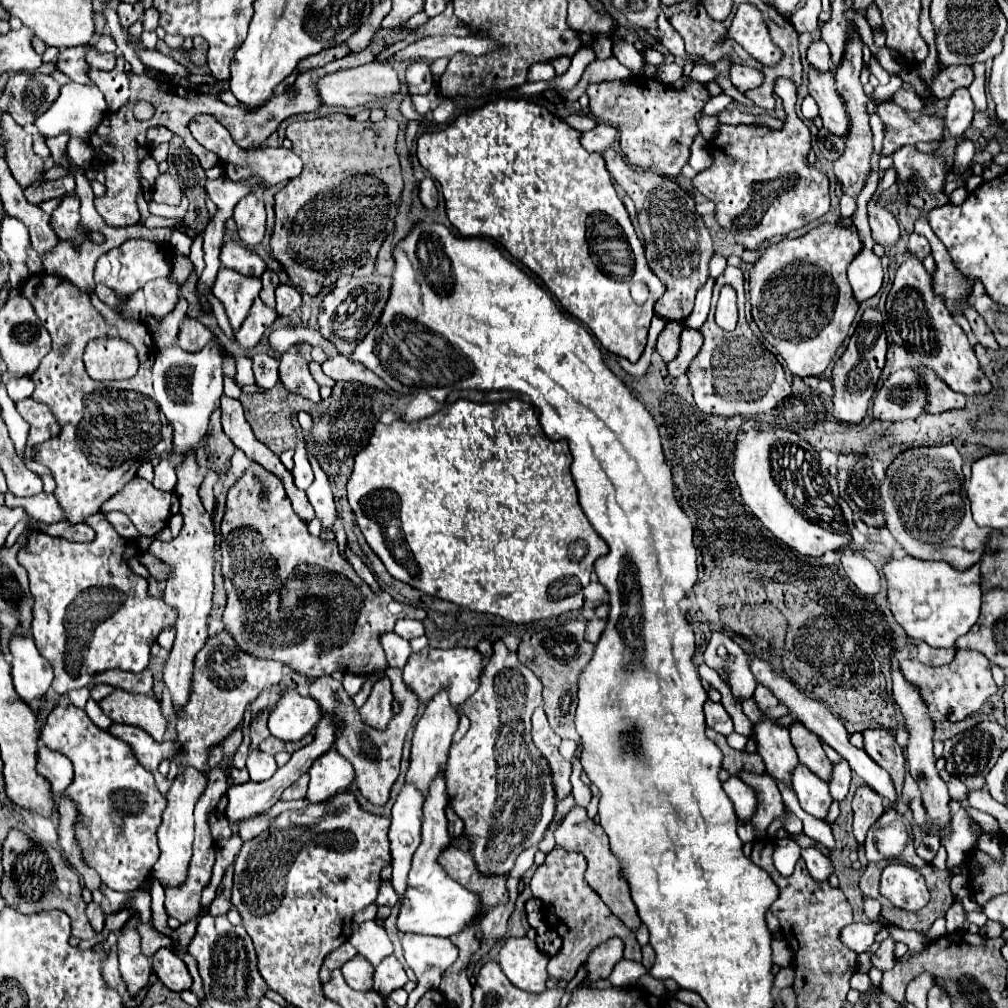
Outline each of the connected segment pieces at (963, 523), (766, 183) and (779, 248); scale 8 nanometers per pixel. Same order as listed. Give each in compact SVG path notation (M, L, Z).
M954 445L904 451L890 465L880 493L886 527L908 555L944 561L958 571L966 571L980 561L992 529L980 529L972 519L964 489L962 457Z
M790 111L784 119L784 127L774 131L758 125L718 125L718 133L712 141L712 167L700 171L692 183L698 193L716 205L716 223L732 231L736 243L746 251L760 251L764 241L802 229L806 223L820 219L830 207L828 177L808 165L810 147L810 129L798 119L796 111Z
M822 223L816 229L808 231L798 239L782 239L776 245L768 247L762 257L750 269L750 303L752 317L762 331L764 339L776 347L784 357L788 369L798 377L818 377L826 371L838 347L848 335L848 329L858 311L858 303L852 295L850 283L846 279L846 267L860 253L862 243L854 225L830 225Z

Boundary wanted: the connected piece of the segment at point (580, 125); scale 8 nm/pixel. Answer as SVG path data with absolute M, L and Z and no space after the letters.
M572 113L572 115L566 115L566 117L560 117L566 125L572 125L572 129L576 129L576 131L588 131L588 129L592 129L596 123L590 119L590 117L586 117L586 115L578 115L578 113Z

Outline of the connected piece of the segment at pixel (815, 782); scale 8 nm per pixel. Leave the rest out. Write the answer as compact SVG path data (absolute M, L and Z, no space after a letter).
M798 763L792 771L792 789L800 801L800 807L806 813L818 819L826 819L828 807L832 803L828 785L812 771L808 771L808 767L804 767L802 763Z

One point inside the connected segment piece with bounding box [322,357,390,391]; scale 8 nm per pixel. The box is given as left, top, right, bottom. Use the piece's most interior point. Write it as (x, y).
(339, 369)

